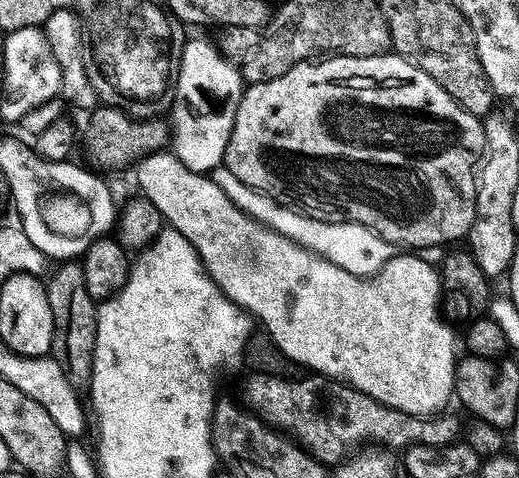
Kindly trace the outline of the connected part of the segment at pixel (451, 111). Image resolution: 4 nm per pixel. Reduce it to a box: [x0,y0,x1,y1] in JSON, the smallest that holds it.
[223,53,488,249]

